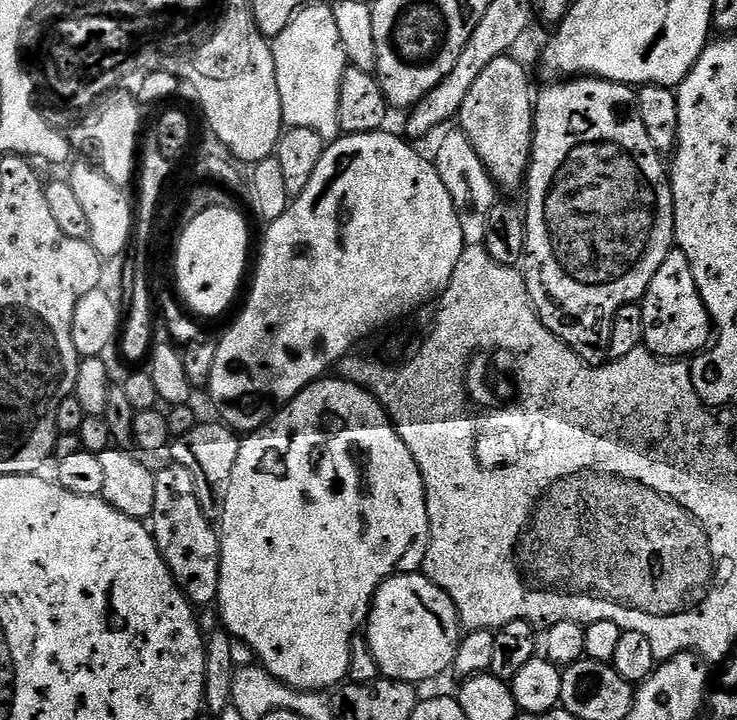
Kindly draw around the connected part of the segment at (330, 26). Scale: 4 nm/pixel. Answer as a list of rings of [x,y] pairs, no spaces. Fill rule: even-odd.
[[[308,3],[292,15],[291,22],[271,41],[271,46],[285,125],[314,130],[325,142],[337,139],[341,135],[338,90],[349,63],[342,50],[342,38],[338,38],[332,4]]]

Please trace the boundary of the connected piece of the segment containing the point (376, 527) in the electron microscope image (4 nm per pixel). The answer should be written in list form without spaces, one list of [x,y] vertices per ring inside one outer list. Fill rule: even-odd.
[[[321,378],[315,384],[303,388],[295,398],[281,407],[271,420],[241,439],[238,462],[234,462],[230,486],[224,499],[224,513],[220,515],[218,521],[220,533],[218,605],[220,604],[220,616],[224,619],[223,627],[235,639],[252,648],[259,667],[274,674],[274,678],[290,685],[291,688],[301,690],[332,690],[348,676],[352,639],[365,627],[368,614],[372,610],[372,599],[380,589],[380,583],[401,567],[399,564],[411,554],[415,544],[423,545],[428,539],[428,511],[422,474],[418,470],[418,462],[414,462],[410,450],[406,450],[406,442],[402,442],[382,405],[366,389],[359,388],[357,384],[352,384],[348,380],[328,379],[332,378]]]

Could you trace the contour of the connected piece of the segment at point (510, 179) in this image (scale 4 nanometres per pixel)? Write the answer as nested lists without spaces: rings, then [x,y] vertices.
[[[515,55],[499,56],[478,74],[474,86],[470,86],[470,94],[466,94],[466,102],[462,102],[458,117],[458,128],[470,138],[470,146],[482,158],[492,181],[501,189],[516,188],[525,183],[528,174],[528,162],[532,159],[532,113],[534,111],[534,87],[528,81],[528,72],[515,60]]]

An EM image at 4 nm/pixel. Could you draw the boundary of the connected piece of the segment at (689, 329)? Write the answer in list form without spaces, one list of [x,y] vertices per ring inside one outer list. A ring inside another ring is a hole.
[[[673,247],[672,252],[666,254],[662,266],[658,266],[658,274],[654,274],[650,286],[646,286],[646,294],[639,306],[644,327],[643,347],[654,355],[679,360],[695,357],[709,347],[714,336],[712,320],[698,294],[694,270],[690,270],[690,262],[686,262],[686,254],[682,254],[680,248]]]

